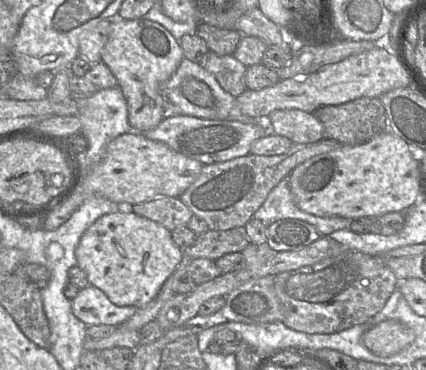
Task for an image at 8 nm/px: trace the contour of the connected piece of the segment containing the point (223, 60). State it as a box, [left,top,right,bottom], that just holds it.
[199,50,247,97]

